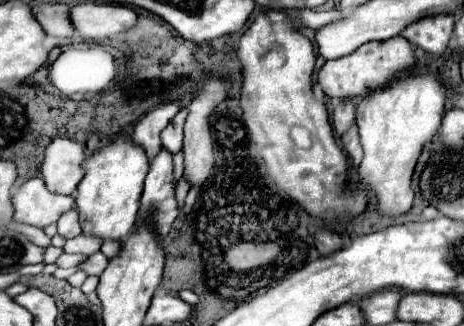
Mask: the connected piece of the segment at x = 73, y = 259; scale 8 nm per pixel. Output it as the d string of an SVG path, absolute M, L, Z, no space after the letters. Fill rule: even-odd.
M62 254L62 256L56 260L56 264L58 264L60 268L70 268L70 266L82 264L86 258L88 258L88 256L84 256L84 254Z

